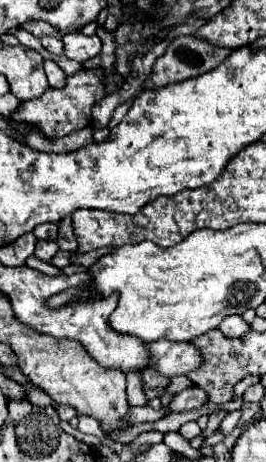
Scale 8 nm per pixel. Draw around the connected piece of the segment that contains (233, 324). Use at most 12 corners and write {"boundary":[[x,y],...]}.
{"boundary":[[240,315],[224,317],[218,327],[226,337],[250,331]]}

